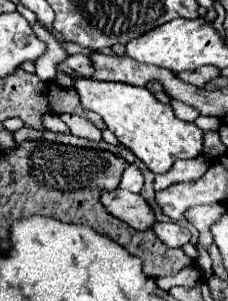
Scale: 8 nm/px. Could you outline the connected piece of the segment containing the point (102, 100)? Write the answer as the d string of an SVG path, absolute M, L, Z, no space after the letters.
M83 78L75 82L75 90L81 96L85 110L97 112L107 128L117 136L117 140L127 146L145 166L155 174L165 174L171 170L175 160L197 158L203 152L203 130L195 122L183 122L173 114L169 104L161 104L147 88L129 86L121 82L99 82L93 78Z

